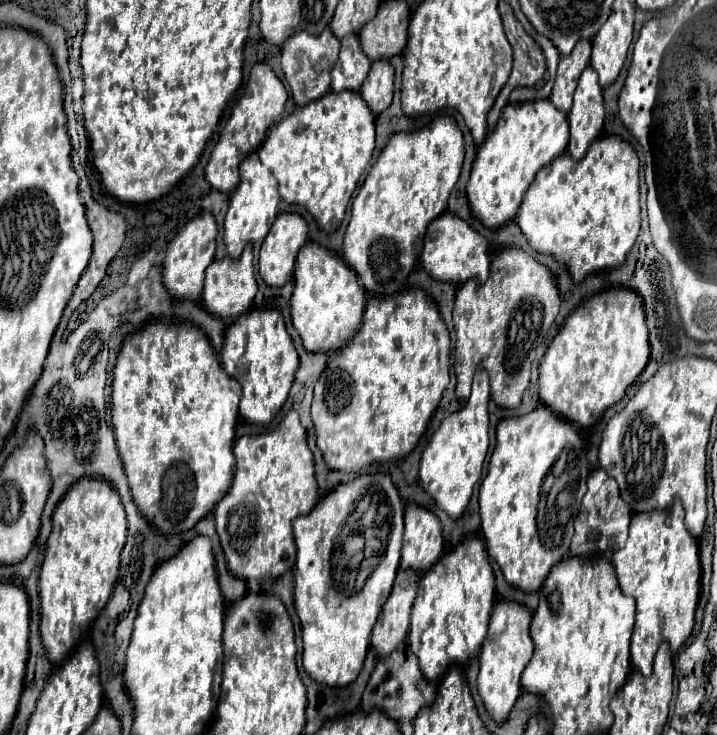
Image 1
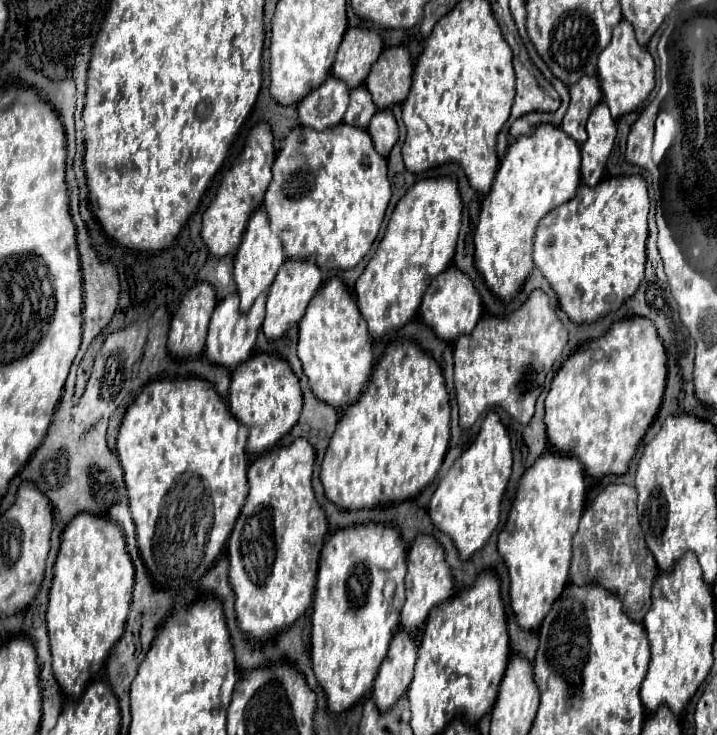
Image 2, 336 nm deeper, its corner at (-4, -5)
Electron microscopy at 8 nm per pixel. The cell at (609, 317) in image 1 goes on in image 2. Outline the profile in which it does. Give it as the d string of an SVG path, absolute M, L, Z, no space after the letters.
M631 317L615 323L607 335L595 341L595 347L603 359L595 359L597 353L573 353L557 371L545 399L545 425L553 449L561 455L577 457L583 463L587 475L599 481L605 475L627 473L637 445L659 413L667 381L667 353L657 329L643 317Z

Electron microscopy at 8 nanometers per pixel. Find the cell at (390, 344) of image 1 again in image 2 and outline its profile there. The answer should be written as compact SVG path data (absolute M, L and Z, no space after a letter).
M395 341L387 353L383 355L383 359L377 363L369 383L367 383L367 389L363 391L363 395L357 399L357 403L349 405L341 419L339 419L339 429L335 429L335 437L331 437L331 445L327 447L327 453L325 453L325 459L323 459L323 465L321 465L321 483L325 487L325 497L337 505L339 509L343 511L359 511L359 509L365 509L365 507L375 507L375 505L383 505L383 503L403 503L407 499L413 499L417 497L437 475L441 463L443 463L443 457L447 453L447 447L449 447L449 395L447 395L447 389L445 389L445 379L443 379L443 373L439 369L439 365L427 355L423 353L415 343L407 343L407 341Z

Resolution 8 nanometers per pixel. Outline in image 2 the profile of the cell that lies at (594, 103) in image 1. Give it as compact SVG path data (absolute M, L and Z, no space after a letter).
M599 103L587 121L589 139L581 147L581 177L583 183L595 187L605 177L605 165L613 151L617 125L605 103Z

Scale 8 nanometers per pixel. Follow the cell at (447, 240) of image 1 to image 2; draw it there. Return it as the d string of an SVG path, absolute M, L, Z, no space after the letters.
M449 267L439 277L435 277L435 281L431 281L429 289L425 291L419 315L421 315L423 323L429 325L439 339L453 341L459 335L471 333L475 329L477 321L483 315L483 307L481 307L481 299L477 295L471 279L465 273L457 271L455 267Z

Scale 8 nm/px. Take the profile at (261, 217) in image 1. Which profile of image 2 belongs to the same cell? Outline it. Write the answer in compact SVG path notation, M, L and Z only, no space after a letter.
M257 209L247 225L247 231L243 235L243 243L235 253L235 283L237 283L237 293L241 299L241 313L247 313L253 305L253 301L269 291L269 287L275 281L275 275L279 267L285 261L285 253L279 241L279 233L275 233L267 221L267 213L263 209Z

